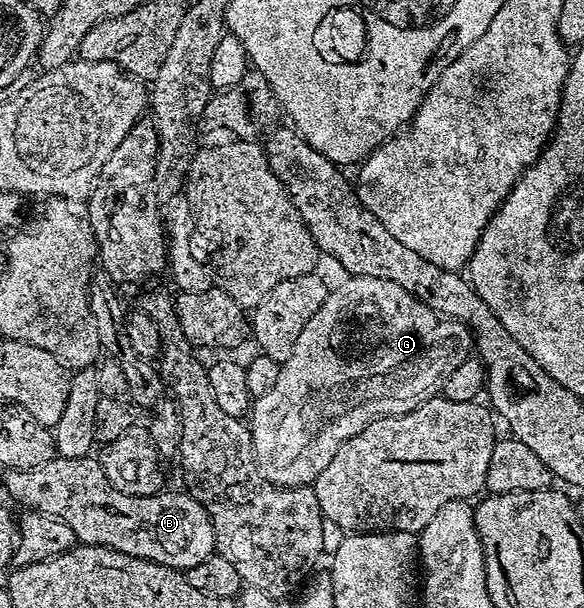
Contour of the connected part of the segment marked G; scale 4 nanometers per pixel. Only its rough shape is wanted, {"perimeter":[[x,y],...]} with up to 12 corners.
{"perimeter":[[349,276],[250,409],[277,486],[443,390],[473,334]]}

